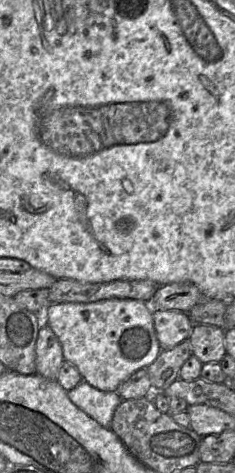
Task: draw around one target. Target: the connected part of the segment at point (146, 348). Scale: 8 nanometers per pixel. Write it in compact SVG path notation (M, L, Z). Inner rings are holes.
M133 299L66 302L51 304L39 316L61 343L64 361L74 365L82 380L100 391L117 392L122 382L136 371L147 368L161 352L150 302Z

